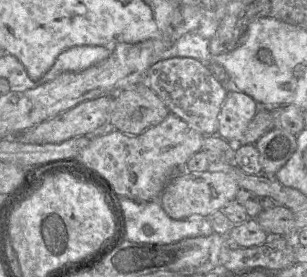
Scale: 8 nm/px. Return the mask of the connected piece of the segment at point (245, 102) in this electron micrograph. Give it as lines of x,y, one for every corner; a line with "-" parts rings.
232,90
227,93
218,117
217,134
231,144
235,144
235,151
240,146
238,142
257,114
259,107
253,98
243,92

